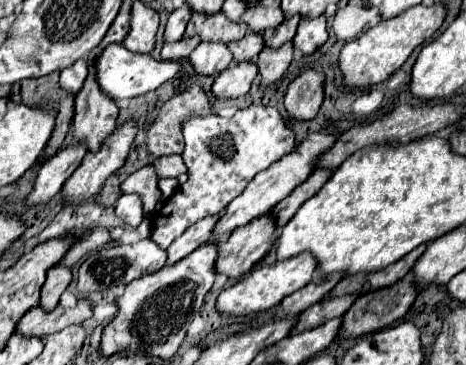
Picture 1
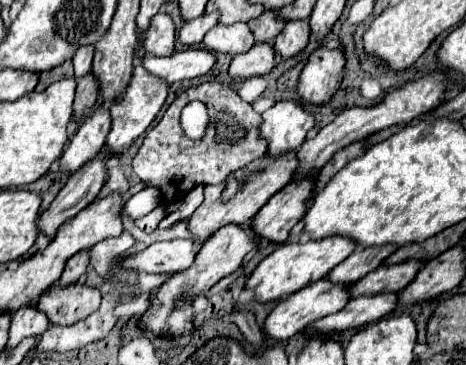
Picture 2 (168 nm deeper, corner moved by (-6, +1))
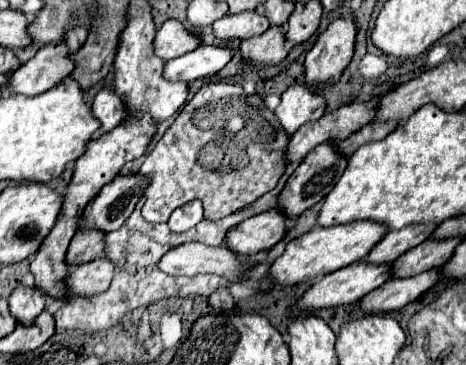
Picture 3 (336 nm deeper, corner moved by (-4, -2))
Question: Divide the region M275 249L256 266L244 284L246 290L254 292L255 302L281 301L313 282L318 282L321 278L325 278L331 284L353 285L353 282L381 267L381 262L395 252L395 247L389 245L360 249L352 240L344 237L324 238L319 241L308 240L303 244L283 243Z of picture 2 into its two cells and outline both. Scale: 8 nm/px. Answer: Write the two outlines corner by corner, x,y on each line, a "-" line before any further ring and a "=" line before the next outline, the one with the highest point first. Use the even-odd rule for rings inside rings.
344,237
324,238
324,240
278,245
269,256
262,260
252,275
247,278
244,288
254,292
253,301
259,303
268,303
271,301
281,301
285,297
295,294
298,290
305,288
313,282
318,282
325,278
331,270
340,262
346,260
357,244
=
357,247
354,252
340,262
330,273
325,276
326,281
336,285
353,285
353,282
360,280
381,267
381,262
395,252
395,247
369,247
368,249
360,249

